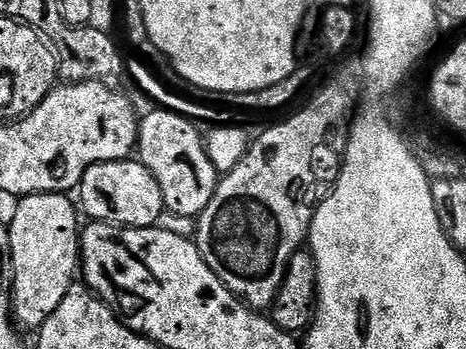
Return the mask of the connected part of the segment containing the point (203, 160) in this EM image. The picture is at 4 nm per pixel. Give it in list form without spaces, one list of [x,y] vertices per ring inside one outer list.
[[[158,109],[144,114],[139,121],[139,142],[137,159],[157,177],[157,185],[161,185],[163,206],[173,214],[195,219],[213,201],[213,193],[217,189],[221,172],[209,159],[204,132],[198,131],[196,124],[185,115],[175,111]]]

